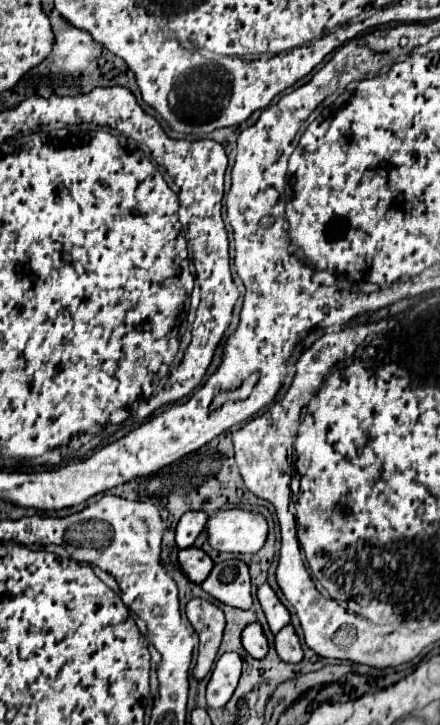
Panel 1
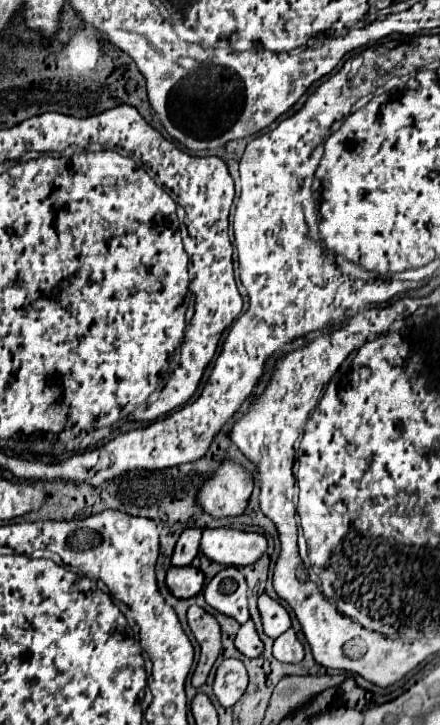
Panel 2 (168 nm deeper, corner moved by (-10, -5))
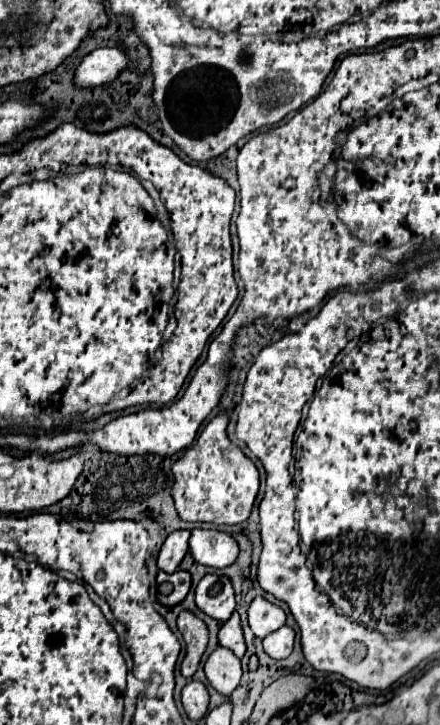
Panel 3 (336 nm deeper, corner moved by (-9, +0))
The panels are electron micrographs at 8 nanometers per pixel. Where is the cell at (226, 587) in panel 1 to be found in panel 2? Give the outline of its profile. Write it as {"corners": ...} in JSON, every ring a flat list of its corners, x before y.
{"corners":[[223,568,203,590,209,606,235,618,237,622,247,622,251,618,247,604,247,582,239,568]]}

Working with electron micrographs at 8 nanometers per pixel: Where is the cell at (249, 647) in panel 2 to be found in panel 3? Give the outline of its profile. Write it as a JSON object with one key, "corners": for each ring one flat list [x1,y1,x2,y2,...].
{"corners":[[236,611,232,613,232,617,226,623,222,623,222,627,218,631,218,643,222,643,224,647,232,649,238,657,242,657,246,653,242,629,240,629,240,617,238,617]]}

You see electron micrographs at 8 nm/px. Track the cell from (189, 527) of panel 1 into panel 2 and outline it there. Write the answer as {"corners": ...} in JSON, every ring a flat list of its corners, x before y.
{"corners":[[187,528,175,546,175,552,171,558,173,566,191,564,199,552,199,542,201,542,201,528]]}

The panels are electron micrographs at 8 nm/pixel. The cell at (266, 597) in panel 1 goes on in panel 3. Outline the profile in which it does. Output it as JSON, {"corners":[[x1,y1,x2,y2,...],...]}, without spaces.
{"corners":[[256,597,248,607,248,625,254,637,264,639,270,631,280,629,286,623,286,615,278,605,268,603,262,597]]}

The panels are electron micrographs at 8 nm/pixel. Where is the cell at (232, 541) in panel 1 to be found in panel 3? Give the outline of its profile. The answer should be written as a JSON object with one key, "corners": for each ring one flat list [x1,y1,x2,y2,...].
{"corners":[[192,529,188,547,196,563,214,569,224,569,232,565,240,553,238,543,228,533,210,529]]}

